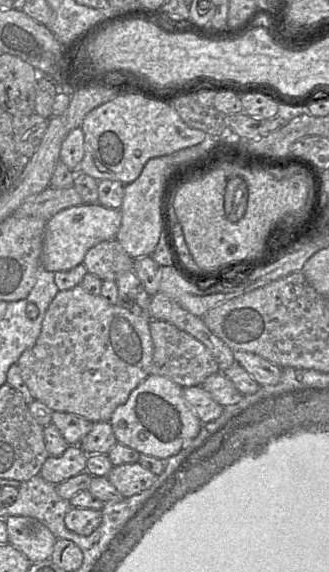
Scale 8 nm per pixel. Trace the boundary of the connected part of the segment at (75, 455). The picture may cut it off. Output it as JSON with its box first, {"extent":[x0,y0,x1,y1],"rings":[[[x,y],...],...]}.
{"extent":[39,445,88,483],"rings":[[[71,445],[61,456],[49,456],[42,465],[39,475],[49,483],[62,483],[86,471],[88,455],[78,445]]]}

